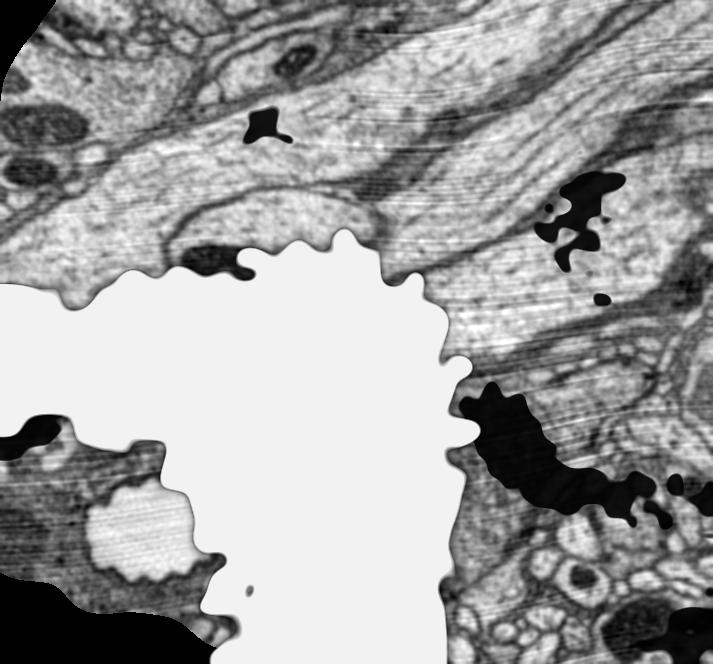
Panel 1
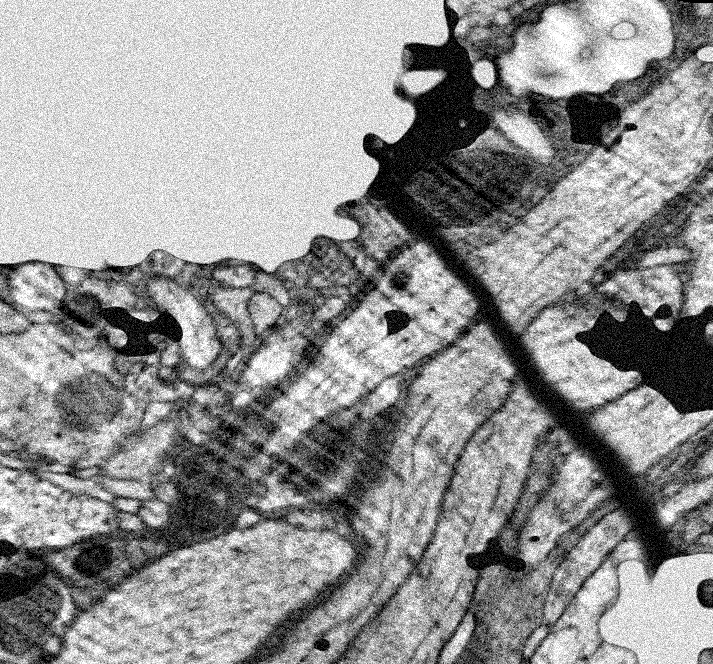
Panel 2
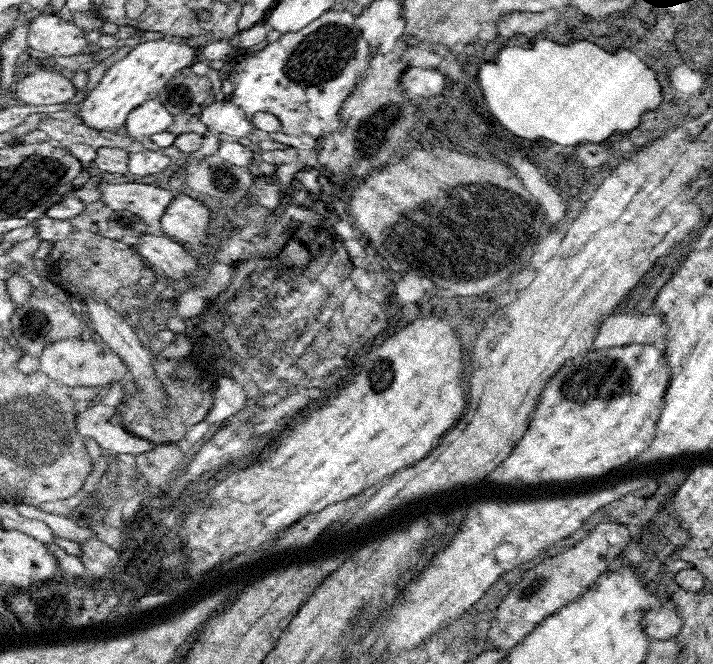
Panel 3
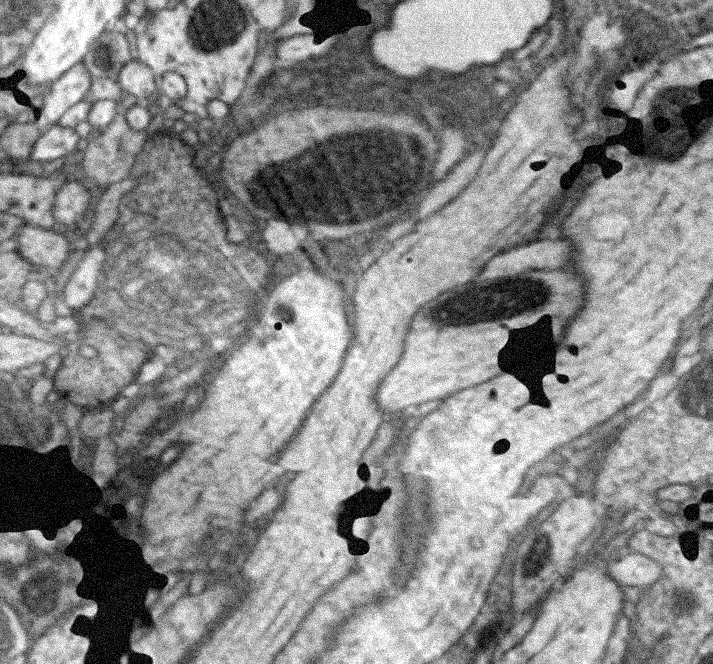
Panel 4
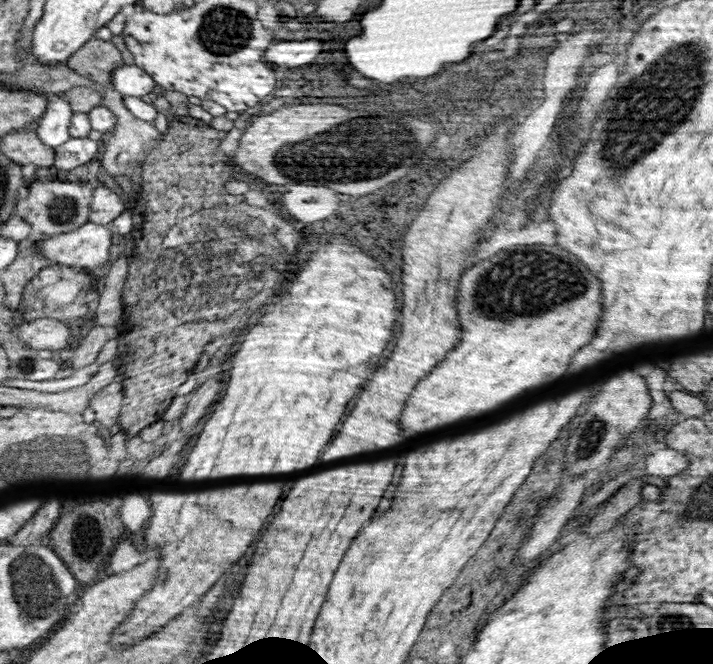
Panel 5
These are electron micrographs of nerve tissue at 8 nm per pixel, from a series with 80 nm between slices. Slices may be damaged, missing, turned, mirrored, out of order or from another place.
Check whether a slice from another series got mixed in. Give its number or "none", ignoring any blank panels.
none

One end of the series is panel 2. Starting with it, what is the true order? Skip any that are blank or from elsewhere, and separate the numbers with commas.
2, 3, 4, 1, 5

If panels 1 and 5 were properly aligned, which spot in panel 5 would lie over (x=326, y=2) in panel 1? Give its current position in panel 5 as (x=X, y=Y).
(x=584, y=519)

